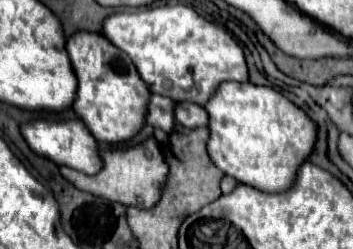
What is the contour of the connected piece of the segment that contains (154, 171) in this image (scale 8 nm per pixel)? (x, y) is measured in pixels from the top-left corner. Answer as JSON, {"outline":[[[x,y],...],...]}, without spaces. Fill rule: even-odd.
{"outline":[[[148,137],[146,141],[132,145],[132,147],[116,147],[116,149],[100,149],[98,151],[102,159],[102,169],[96,175],[86,175],[80,171],[74,171],[70,167],[60,167],[60,173],[64,179],[68,179],[74,187],[80,191],[100,195],[104,199],[112,199],[122,205],[132,207],[152,207],[156,199],[160,197],[160,187],[166,179],[168,165],[160,153],[158,141],[154,137]]]}

